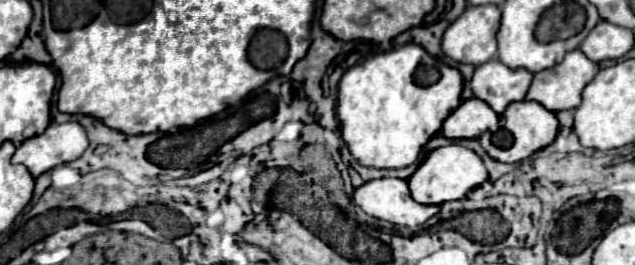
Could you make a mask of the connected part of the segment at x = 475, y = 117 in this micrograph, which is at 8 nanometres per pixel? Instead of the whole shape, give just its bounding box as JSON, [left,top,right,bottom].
[442,99,498,139]

